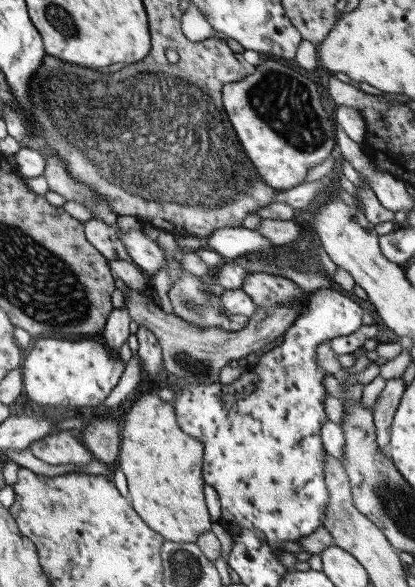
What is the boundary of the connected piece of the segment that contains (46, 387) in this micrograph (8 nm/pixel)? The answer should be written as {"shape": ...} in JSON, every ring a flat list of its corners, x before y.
{"shape":[[43,338,33,344,25,360,19,364,23,374,23,388,27,396,43,406,97,406,103,404,107,394,115,388,125,362,119,356,113,356,101,338,95,340,53,340]]}

